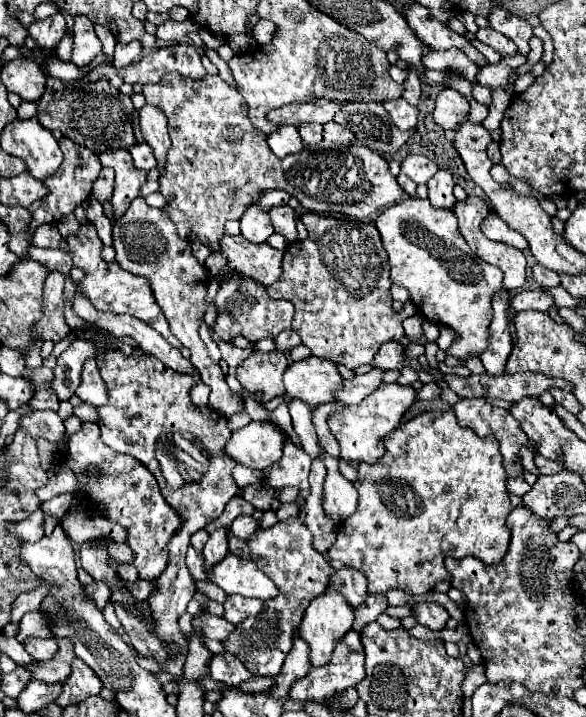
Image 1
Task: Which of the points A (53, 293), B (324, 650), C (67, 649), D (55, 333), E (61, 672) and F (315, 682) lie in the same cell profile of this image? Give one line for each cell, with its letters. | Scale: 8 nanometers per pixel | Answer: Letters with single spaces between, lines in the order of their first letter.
A D
B
C E
F

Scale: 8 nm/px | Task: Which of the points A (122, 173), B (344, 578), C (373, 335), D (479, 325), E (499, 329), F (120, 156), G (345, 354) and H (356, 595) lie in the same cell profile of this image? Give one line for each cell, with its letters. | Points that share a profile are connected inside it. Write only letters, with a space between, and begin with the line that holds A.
A F
B H
C G
D
E

